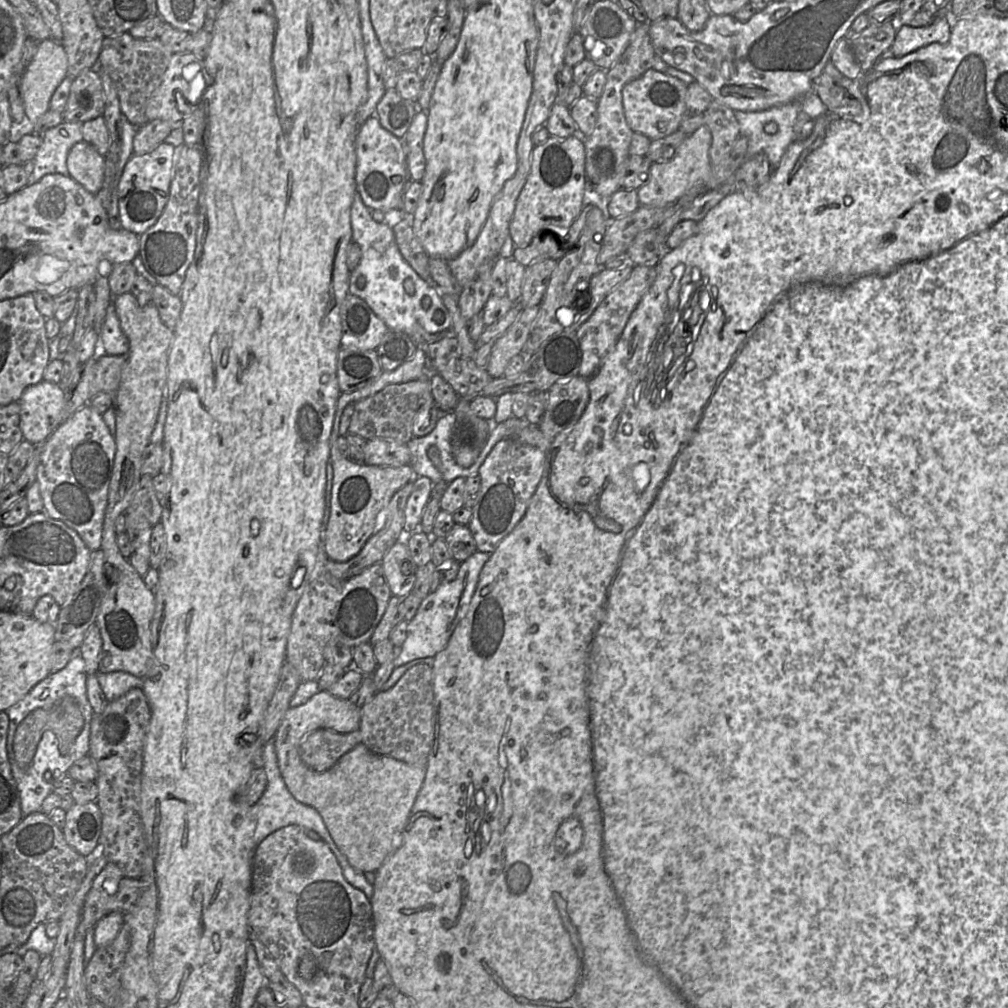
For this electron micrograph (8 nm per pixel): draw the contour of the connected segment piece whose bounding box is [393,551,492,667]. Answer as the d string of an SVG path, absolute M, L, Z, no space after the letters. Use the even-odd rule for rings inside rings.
M476 551L468 559L460 563L459 572L455 580L441 583L434 592L431 592L422 600L416 615L408 624L405 642L397 650L397 656L393 660L395 667L402 666L418 658L435 657L447 646L457 624L468 610L481 572L491 554Z

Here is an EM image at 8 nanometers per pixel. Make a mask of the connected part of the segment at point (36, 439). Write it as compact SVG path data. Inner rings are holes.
M44 380L24 390L18 401L23 440L40 445L53 434L63 423L65 395L59 384Z

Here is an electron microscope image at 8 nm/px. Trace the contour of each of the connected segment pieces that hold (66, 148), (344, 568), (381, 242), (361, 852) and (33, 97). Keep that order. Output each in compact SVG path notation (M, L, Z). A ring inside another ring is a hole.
M63 121L41 134L42 144L33 158L33 171L28 185L47 174L69 175L67 156L74 144L83 141L82 123Z
M410 481L391 498L384 527L374 533L361 551L347 562L327 561L327 571L336 579L347 580L360 574L366 568L381 563L395 543L404 539L405 507L412 493L414 482Z
M357 191L351 207L351 230L352 242L358 244L361 249L361 259L350 273L349 294L363 299L390 330L408 334L417 346L428 344L424 343L424 332L436 334L450 330L452 318L440 293L406 262L396 244L392 227L373 220L371 211L365 206ZM406 279L411 279L414 283L413 295L404 290L403 283ZM424 296L430 297L432 301L428 309L422 307L421 300ZM439 309L445 314L442 323L433 320L434 313Z
M319 691L306 703L290 707L273 740L283 780L300 803L317 810L332 839L355 870L376 872L400 847L403 830L426 775L426 766L411 766L392 757L378 755L357 744L330 769L318 773L302 761L299 746L304 737L319 729L347 734L359 728L361 707Z
M40 41L19 83L25 116L31 124L49 109L52 95L66 76L67 55L62 43Z

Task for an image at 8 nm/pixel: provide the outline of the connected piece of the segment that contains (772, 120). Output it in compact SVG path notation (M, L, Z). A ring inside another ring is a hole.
M814 92L806 93L799 100L765 110L735 110L734 116L740 127L740 135L744 135L748 141L745 158L750 158L756 154L764 154L773 170L791 144L803 141L811 135L817 119L826 112L826 106Z

